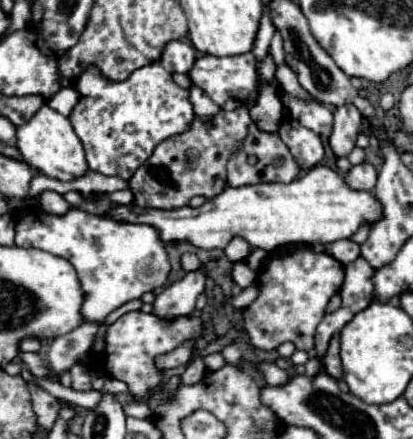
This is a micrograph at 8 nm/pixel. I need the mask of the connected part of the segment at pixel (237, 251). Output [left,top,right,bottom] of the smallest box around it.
[223,238,251,262]

